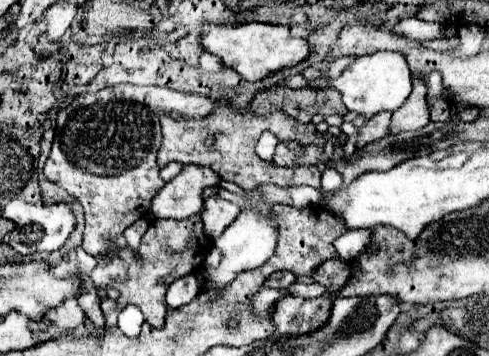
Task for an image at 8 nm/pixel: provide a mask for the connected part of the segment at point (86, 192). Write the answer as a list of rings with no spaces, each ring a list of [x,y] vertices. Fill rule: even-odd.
[[[120,84],[94,94],[76,96],[68,108],[58,112],[56,136],[44,174],[84,206],[86,230],[82,248],[88,254],[98,256],[106,248],[110,232],[120,236],[128,226],[140,220],[148,212],[152,198],[164,186],[156,164],[160,116],[206,118],[222,106],[236,108],[236,102],[234,98],[212,102],[160,86]]]

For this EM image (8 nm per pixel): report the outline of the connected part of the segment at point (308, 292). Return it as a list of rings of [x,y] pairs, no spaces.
[[[296,282],[290,286],[290,290],[294,296],[300,296],[300,298],[318,298],[324,294],[324,288],[320,284],[302,284],[302,282]]]

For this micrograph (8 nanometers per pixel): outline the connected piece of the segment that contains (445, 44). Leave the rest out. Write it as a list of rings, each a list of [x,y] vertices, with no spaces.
[[[453,37],[450,39],[438,38],[435,40],[430,40],[430,42],[424,42],[424,48],[432,48],[432,50],[442,50],[449,51],[452,48],[456,48],[460,44],[459,37]]]

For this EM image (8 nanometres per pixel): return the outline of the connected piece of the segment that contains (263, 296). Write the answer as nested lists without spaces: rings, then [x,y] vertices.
[[[262,288],[262,290],[254,296],[254,302],[252,302],[254,312],[256,312],[256,314],[264,314],[264,312],[270,308],[270,304],[274,304],[276,300],[280,300],[280,298],[284,298],[284,296],[290,296],[290,294],[286,291]]]

